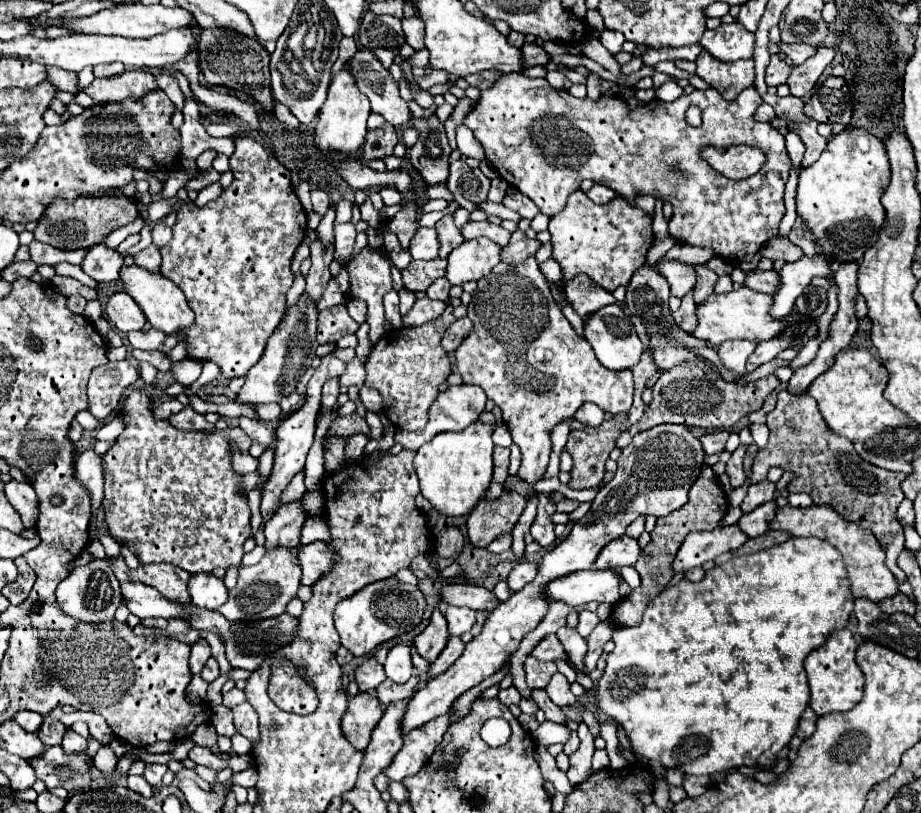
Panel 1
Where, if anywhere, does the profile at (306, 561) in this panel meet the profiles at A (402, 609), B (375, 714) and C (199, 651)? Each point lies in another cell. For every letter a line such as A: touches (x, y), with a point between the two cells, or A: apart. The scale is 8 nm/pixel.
A: apart
B: apart
C: apart

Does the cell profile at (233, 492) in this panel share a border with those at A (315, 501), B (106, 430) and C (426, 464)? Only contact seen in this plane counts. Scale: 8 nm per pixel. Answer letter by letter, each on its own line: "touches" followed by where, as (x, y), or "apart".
A: apart
B: touches (122, 428)
C: apart

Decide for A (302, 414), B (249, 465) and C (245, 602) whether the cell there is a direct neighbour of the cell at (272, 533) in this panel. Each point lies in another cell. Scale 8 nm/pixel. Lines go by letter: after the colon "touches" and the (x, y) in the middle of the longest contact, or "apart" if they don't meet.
A: touches (273, 513)
B: apart
C: touches (283, 546)

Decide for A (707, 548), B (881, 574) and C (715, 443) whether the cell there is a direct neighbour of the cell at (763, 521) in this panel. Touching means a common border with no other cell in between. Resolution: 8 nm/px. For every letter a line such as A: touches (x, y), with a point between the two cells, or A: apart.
A: touches (742, 531)
B: touches (772, 518)
C: apart

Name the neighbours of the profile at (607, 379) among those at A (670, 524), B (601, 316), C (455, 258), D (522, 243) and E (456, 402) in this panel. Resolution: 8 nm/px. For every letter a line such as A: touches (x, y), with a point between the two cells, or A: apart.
A: apart
B: touches (600, 361)
C: touches (489, 273)
D: touches (517, 263)
E: touches (479, 386)

